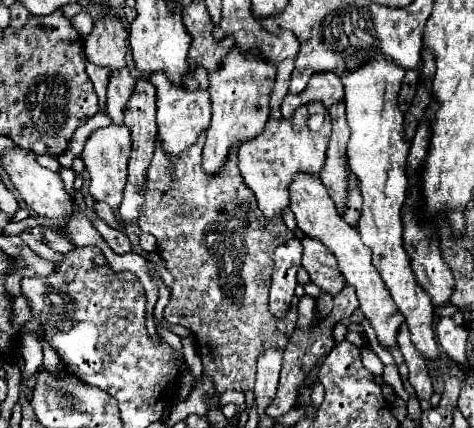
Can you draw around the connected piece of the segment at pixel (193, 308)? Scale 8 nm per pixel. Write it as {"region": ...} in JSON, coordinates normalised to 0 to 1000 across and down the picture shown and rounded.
{"region":[[[428,320],[416,339],[403,339],[382,357],[382,376],[373,376],[369,409],[373,423],[357,423],[348,404],[348,357],[331,348],[310,404],[306,432],[306,488],[297,512],[289,516],[302,544],[319,544],[331,558],[331,591],[340,596],[348,624],[369,647],[361,671],[361,699],[348,717],[344,741],[352,755],[378,755],[403,769],[403,787],[411,792],[416,825],[424,825],[428,843],[428,876],[445,881],[454,918],[432,928],[441,956],[466,951],[466,923],[475,909],[534,909],[538,895],[538,848],[542,834],[580,811],[601,815],[627,755],[627,727],[614,722],[601,750],[576,750],[568,741],[563,699],[568,699],[568,666],[576,643],[576,591],[589,572],[610,563],[618,540],[610,540],[593,507],[576,516],[576,526],[559,526],[559,507],[542,488],[542,470],[534,470],[534,451],[517,442],[508,423],[508,404],[500,395],[500,339],[483,353],[483,376],[458,414],[441,414],[424,400],[424,348]]]}

